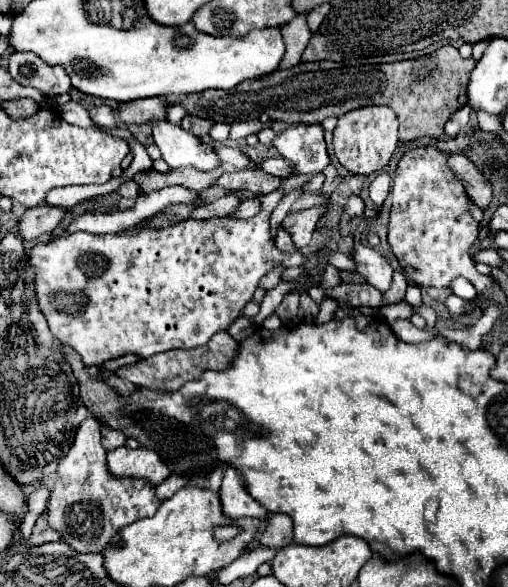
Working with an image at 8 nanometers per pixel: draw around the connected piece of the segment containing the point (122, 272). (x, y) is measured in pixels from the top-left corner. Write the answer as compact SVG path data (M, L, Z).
M280 189L264 195L262 211L246 221L230 217L208 221L186 219L162 229L132 227L112 235L72 233L48 243L38 243L28 257L36 267L36 297L52 335L62 345L70 345L82 357L84 365L104 365L124 355L146 359L170 349L206 345L214 333L228 329L232 321L236 321L242 307L252 299L260 279L272 267L300 267L300 263L320 259L320 253L308 257L300 251L282 253L276 249L270 235L270 213L280 199Z

